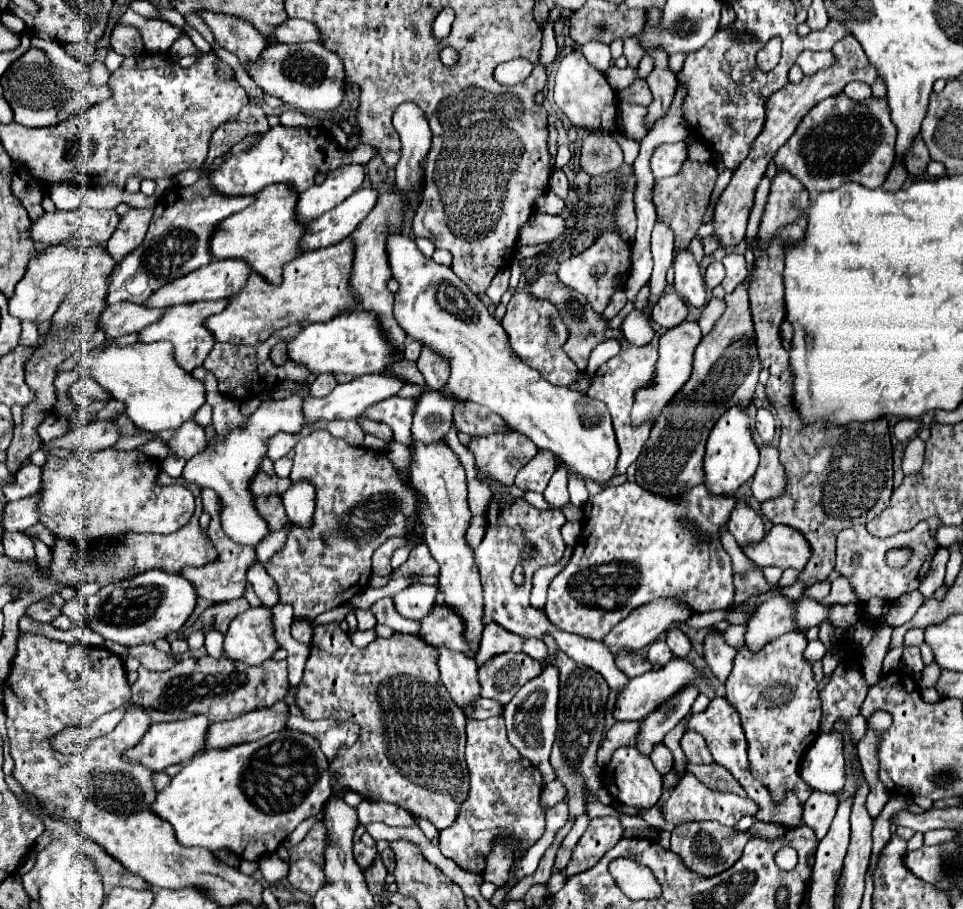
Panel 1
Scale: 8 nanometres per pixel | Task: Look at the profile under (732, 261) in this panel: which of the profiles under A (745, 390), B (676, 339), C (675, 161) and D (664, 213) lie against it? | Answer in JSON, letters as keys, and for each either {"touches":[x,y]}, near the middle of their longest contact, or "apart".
{"A":{"touches":[742,281]},"B":"apart","C":"apart","D":"apart"}

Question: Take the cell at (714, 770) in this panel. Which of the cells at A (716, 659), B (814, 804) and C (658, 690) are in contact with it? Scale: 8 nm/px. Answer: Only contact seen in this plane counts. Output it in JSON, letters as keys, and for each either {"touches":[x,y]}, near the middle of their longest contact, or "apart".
{"A":"apart","B":"apart","C":"apart"}

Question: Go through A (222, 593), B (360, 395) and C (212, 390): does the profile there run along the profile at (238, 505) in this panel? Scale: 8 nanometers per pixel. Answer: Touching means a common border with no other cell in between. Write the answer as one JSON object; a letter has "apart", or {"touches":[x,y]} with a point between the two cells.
{"A":{"touches":[220,521]},"B":{"touches":[302,411]},"C":{"touches":[232,427]}}

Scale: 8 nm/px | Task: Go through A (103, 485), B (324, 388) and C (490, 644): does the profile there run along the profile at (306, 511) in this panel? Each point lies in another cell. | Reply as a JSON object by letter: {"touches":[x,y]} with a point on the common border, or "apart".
{"A":"apart","B":"apart","C":"apart"}

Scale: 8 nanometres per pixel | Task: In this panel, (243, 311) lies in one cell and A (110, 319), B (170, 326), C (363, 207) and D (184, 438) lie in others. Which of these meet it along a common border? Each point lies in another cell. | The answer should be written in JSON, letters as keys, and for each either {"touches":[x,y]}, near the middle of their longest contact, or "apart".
{"A":"apart","B":{"touches":[212,315]},"C":{"touches":[327,246]},"D":"apart"}

